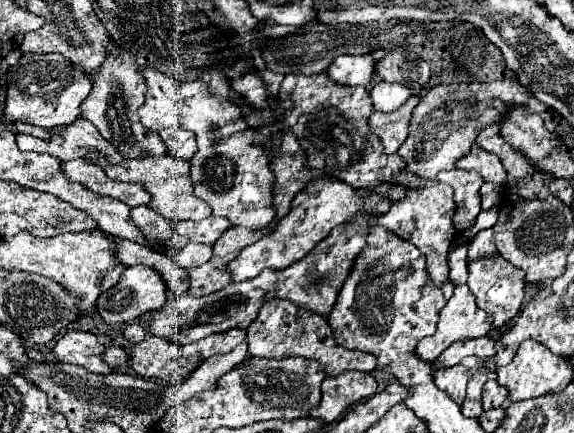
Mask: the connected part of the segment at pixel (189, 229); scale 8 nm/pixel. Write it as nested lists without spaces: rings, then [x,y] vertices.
[[[210,216],[210,218],[200,220],[200,222],[194,222],[194,220],[176,222],[176,228],[178,228],[178,234],[190,236],[192,242],[214,244],[226,230],[232,228],[232,224],[224,216]]]

